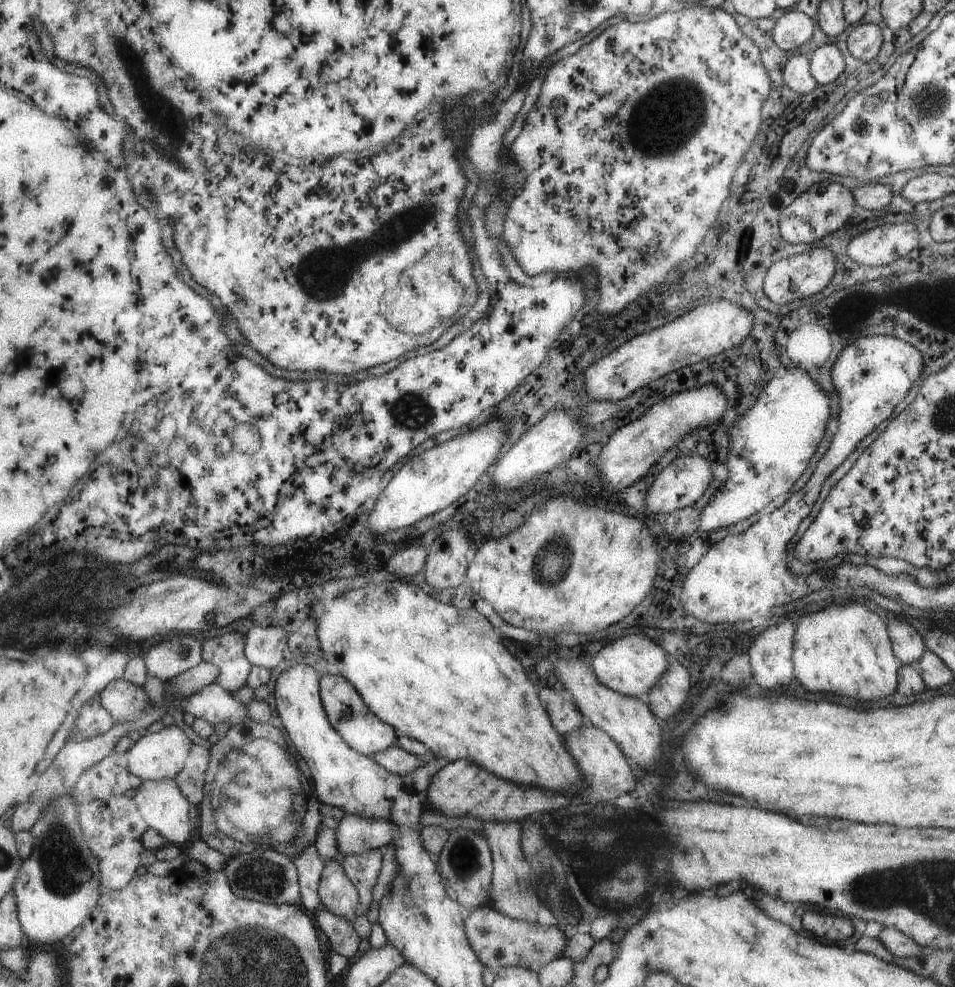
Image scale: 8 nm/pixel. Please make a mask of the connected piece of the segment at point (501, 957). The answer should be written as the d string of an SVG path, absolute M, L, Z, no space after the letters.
M489 903L477 907L466 920L466 933L481 962L494 971L503 967L526 967L540 971L555 959L564 956L568 938L557 924L533 924L514 919L493 908Z

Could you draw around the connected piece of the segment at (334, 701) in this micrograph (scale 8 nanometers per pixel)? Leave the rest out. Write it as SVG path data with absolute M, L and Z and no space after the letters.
M324 674L320 679L321 696L329 722L337 732L360 753L372 757L376 752L387 750L398 744L399 732L389 723L383 722L364 701L357 687L343 675Z

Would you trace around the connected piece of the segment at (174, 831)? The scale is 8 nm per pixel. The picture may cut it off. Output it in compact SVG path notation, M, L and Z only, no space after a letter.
M175 779L141 780L134 799L148 826L159 832L165 840L173 845L183 846L191 838L194 826L191 826L191 816L189 816L190 802Z

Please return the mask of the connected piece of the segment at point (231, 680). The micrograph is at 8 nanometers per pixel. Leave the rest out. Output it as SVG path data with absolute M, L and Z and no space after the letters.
M232 631L203 643L204 660L220 668L216 683L233 693L245 689L254 665L246 657L246 635Z

